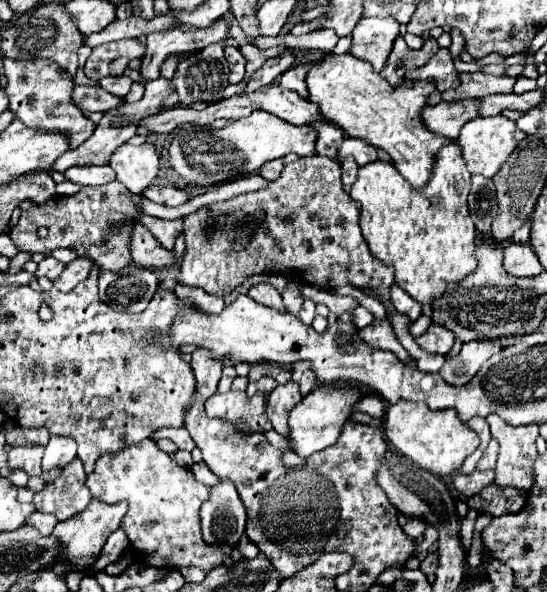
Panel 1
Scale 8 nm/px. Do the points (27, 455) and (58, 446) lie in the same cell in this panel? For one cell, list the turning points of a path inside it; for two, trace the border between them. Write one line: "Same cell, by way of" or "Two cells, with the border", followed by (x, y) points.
Two cells, with the border (45, 447), (45, 454), (42, 460), (43, 469), (45, 469), (45, 471), (58, 471)

